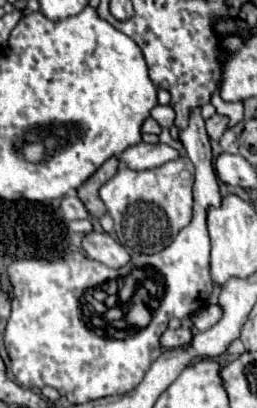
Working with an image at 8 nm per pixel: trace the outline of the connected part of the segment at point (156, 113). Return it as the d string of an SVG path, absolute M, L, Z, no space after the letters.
M157 104L157 106L151 110L151 118L153 118L155 122L159 122L161 128L169 128L169 126L173 126L173 120L175 120L173 108L171 108L171 106L161 106L161 104Z

